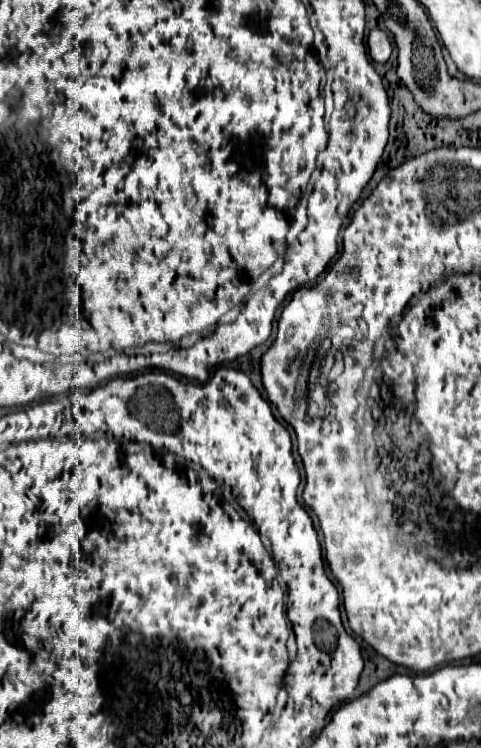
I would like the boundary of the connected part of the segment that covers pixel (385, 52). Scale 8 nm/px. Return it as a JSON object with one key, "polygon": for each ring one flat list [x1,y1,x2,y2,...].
{"polygon":[[373,29,369,33,367,47,369,47,369,55,375,63,385,63,391,57,391,51,393,51,393,43,391,43,389,35,381,29]]}

